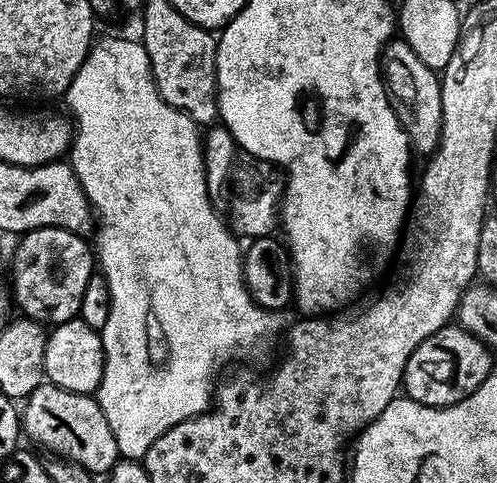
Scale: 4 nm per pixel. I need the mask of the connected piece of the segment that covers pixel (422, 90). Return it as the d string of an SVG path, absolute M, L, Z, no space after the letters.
M397 41L386 42L379 59L385 92L401 127L409 136L412 149L429 156L437 149L437 141L441 139L441 80L434 67L423 64L423 60L415 56L408 41Z

